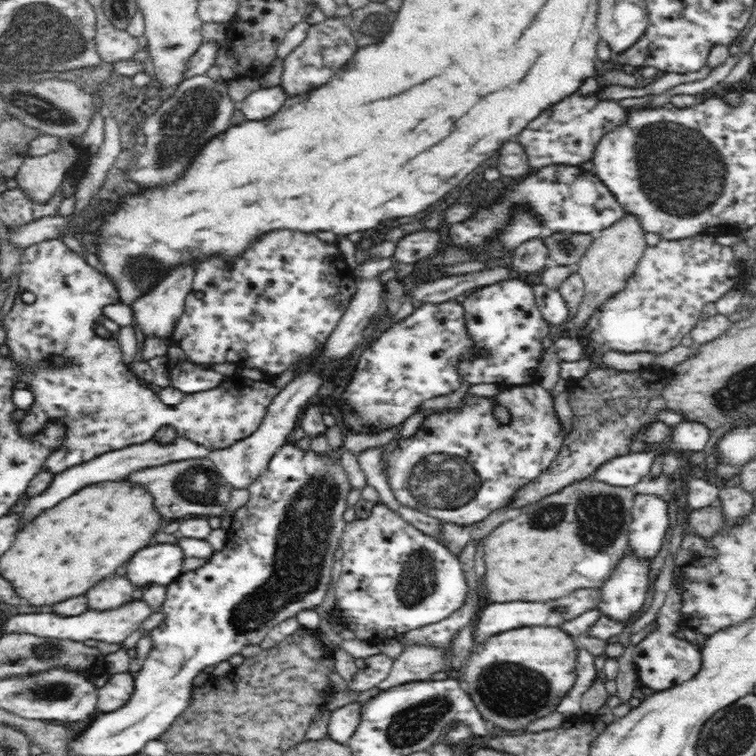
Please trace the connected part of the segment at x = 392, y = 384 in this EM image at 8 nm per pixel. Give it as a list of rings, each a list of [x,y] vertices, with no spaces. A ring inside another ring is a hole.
[[[454,300],[440,303],[422,302],[419,308],[408,317],[393,323],[363,352],[358,358],[357,370],[354,376],[354,388],[350,388],[350,396],[354,396],[354,404],[366,412],[366,416],[382,416],[382,420],[390,420],[390,427],[402,425],[418,406],[430,398],[455,392],[462,386],[458,376],[458,360],[469,359],[470,356],[485,352],[473,344],[467,334],[463,306]]]

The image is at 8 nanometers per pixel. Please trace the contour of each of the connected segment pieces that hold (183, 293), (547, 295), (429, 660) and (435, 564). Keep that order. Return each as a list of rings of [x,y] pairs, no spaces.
[[[184,264],[178,268],[174,267],[167,272],[154,286],[151,286],[144,294],[136,297],[131,304],[133,310],[133,319],[138,324],[138,329],[148,336],[165,338],[170,341],[175,324],[178,324],[183,310],[185,308],[185,298],[193,286],[194,274],[199,264]]]
[[[539,283],[533,286],[537,307],[540,309],[544,320],[550,324],[564,324],[568,320],[568,305],[559,289],[553,289]]]
[[[420,644],[404,646],[402,653],[393,660],[390,674],[376,687],[385,691],[408,682],[428,681],[432,674],[444,670],[446,656],[445,648]]]
[[[381,502],[375,504],[368,518],[356,518],[346,524],[340,546],[344,554],[341,558],[340,578],[335,586],[333,612],[338,622],[352,630],[358,639],[380,642],[385,638],[398,638],[406,632],[448,618],[466,600],[468,585],[456,554],[452,554],[435,538],[414,528]]]

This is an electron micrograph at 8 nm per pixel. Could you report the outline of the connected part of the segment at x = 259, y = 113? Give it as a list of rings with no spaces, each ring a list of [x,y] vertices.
[[[281,85],[270,86],[270,88],[261,87],[242,101],[238,101],[236,108],[242,110],[246,120],[264,120],[276,114],[282,108],[286,98],[288,96]]]

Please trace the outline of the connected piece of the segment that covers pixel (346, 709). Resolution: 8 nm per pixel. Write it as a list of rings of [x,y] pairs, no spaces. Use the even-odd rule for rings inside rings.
[[[357,701],[333,710],[328,722],[329,738],[340,744],[348,742],[360,722],[361,712],[362,704]]]

